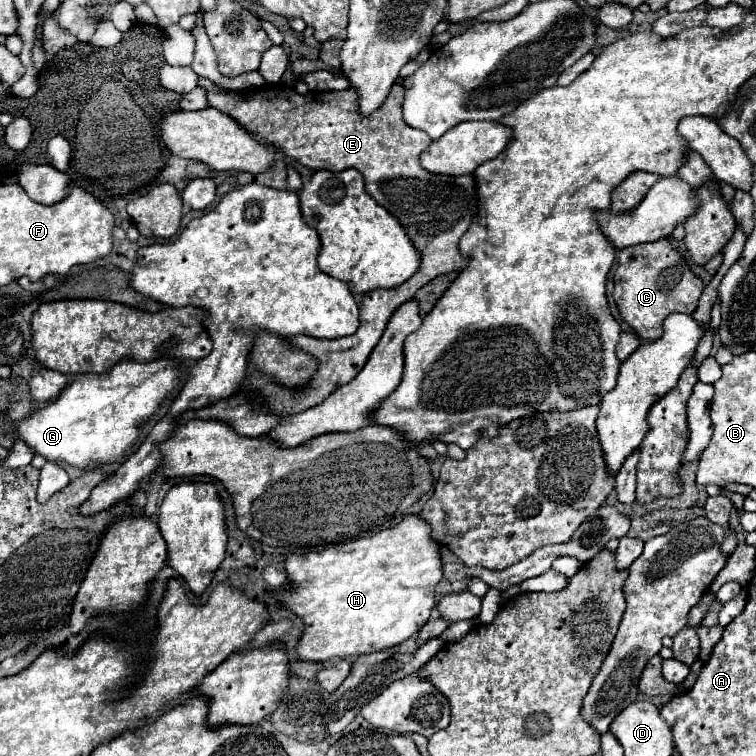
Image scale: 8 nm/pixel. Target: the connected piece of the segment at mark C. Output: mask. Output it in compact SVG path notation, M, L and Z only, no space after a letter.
M671 237L657 239L653 243L625 247L617 253L617 271L613 299L619 307L621 317L629 327L645 341L657 339L663 333L663 319L673 313L693 313L697 301L705 289L703 279L699 279L685 263L683 255L677 251L677 245Z

